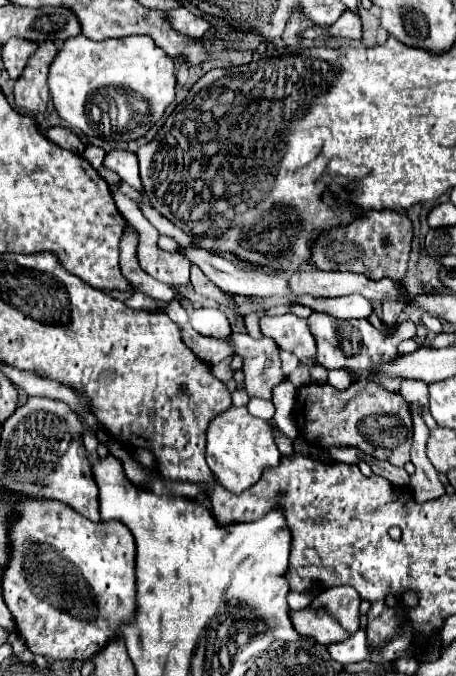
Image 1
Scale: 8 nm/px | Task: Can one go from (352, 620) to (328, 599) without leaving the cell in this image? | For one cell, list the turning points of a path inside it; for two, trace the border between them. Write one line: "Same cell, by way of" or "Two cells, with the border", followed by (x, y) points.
Same cell, by way of (334, 610)

